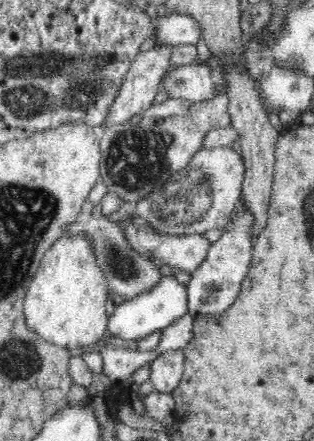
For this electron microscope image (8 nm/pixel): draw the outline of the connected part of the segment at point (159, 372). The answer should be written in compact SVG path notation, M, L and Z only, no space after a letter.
M182 353L161 354L149 364L150 381L157 391L173 393L182 379L184 359Z

